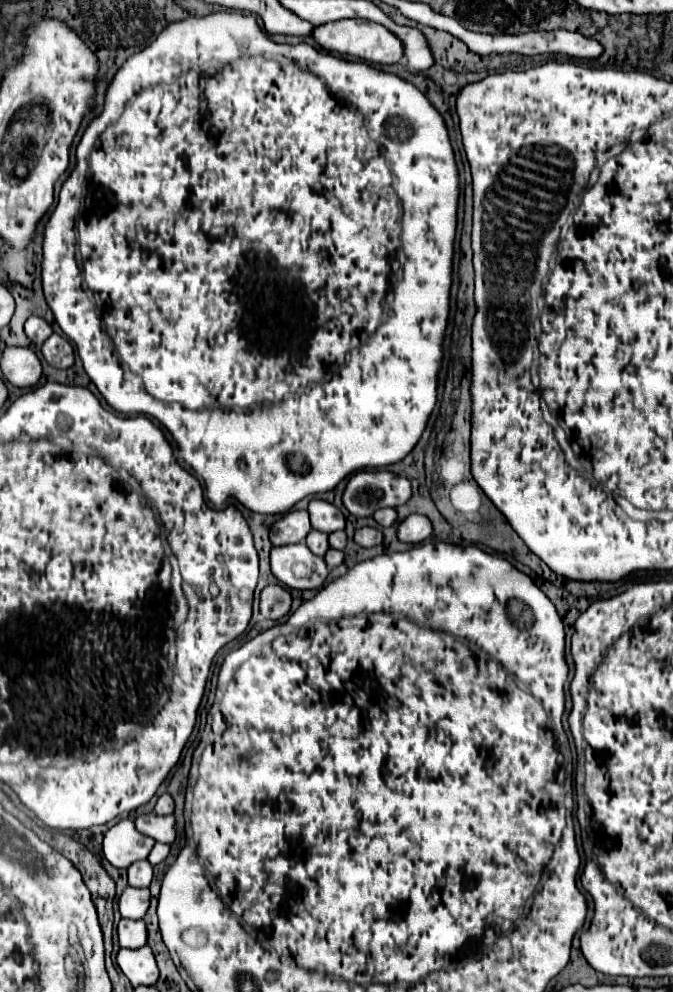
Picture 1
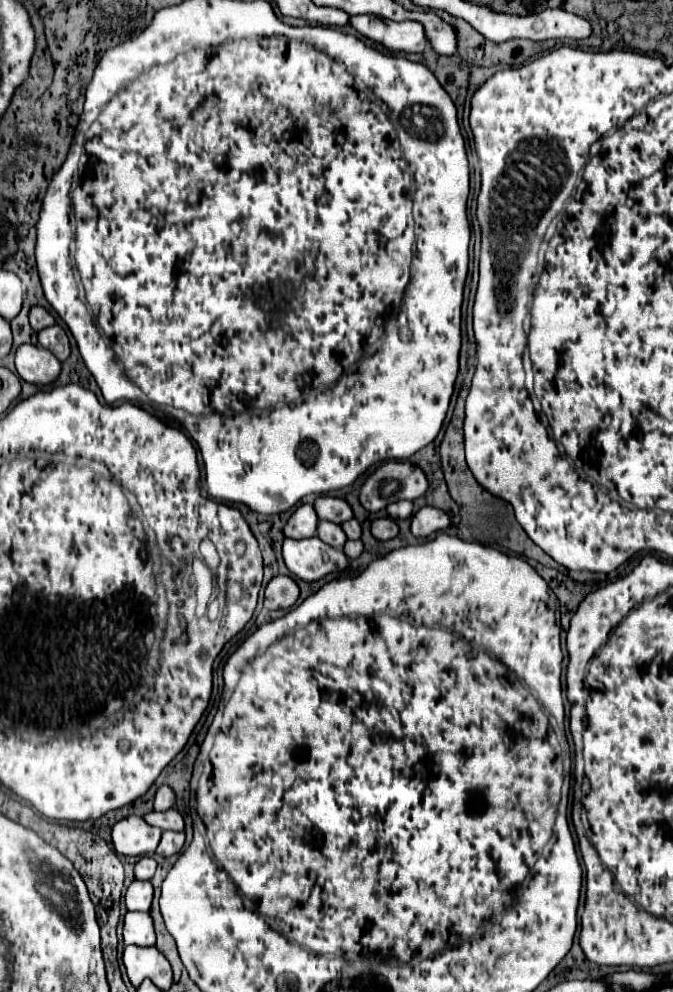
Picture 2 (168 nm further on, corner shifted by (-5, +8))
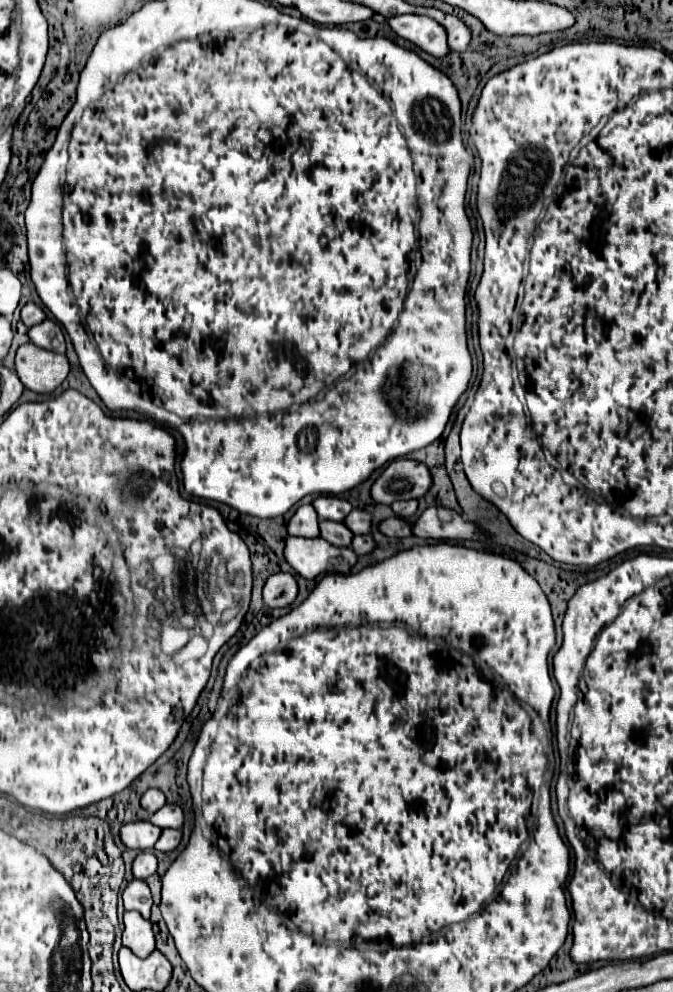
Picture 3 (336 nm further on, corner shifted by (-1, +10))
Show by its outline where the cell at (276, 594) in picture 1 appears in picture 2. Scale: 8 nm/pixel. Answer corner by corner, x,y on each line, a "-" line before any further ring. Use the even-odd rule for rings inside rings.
275,576
265,590
265,608
287,610
299,598
299,586
291,576

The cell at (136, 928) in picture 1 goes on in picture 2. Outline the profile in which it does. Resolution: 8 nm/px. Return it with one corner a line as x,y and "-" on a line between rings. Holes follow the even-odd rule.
127,912
123,926
125,944
133,946
155,946
153,920
149,912

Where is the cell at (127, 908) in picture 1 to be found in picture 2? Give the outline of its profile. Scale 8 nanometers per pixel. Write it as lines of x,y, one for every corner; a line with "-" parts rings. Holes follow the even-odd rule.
135,880
135,882
127,888
127,894
125,894
127,910
149,912
151,900
153,900
153,886
151,886
151,882

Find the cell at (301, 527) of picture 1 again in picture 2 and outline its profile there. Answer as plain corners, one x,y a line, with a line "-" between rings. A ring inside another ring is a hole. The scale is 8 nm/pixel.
301,504
289,518
287,526
285,526
285,536
287,538
311,538
317,534
317,514
315,514
315,508
311,504

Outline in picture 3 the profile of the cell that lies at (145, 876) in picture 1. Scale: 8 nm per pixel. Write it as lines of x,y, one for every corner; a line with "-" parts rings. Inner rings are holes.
141,852
133,860
133,876
139,880
149,878
151,874
155,874
155,870
157,870
157,858
153,856
153,852

